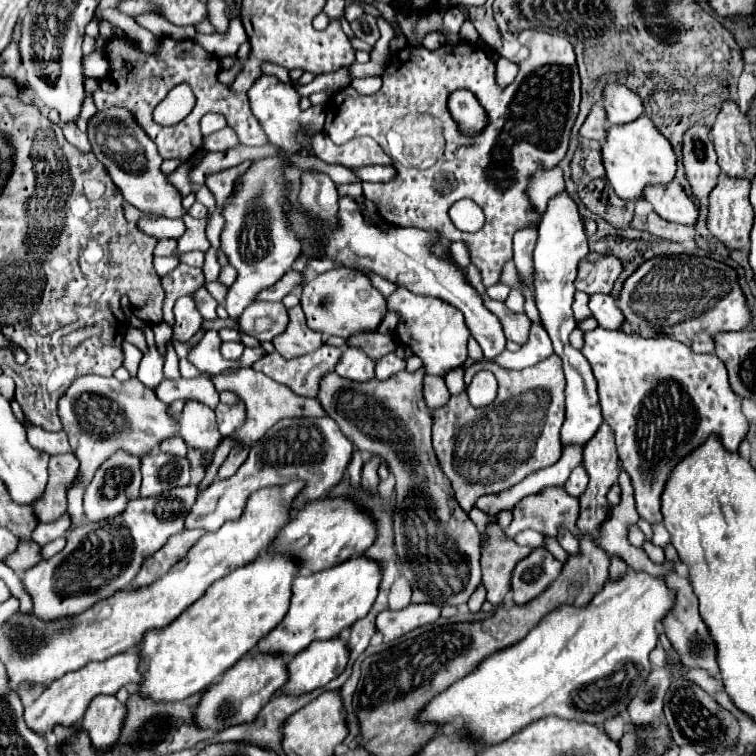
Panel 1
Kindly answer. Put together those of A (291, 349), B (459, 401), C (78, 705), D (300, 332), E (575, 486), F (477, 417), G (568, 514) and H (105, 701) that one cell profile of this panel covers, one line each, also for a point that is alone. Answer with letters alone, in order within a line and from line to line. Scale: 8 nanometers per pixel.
A D
B F
C
E
G
H

